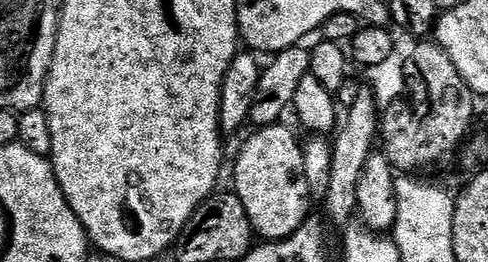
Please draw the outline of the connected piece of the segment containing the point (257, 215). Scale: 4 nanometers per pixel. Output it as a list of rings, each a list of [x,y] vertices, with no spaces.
[[[279,123],[254,131],[238,153],[232,189],[244,203],[255,234],[266,241],[287,240],[308,220],[312,194],[304,175],[302,146],[286,123]]]

